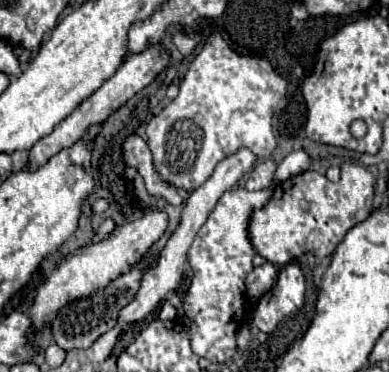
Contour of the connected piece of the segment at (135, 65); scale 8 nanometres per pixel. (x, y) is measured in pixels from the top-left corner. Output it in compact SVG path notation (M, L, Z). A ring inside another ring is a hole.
M156 44L156 46L150 46L148 50L144 50L142 54L134 54L134 56L130 56L120 68L118 68L118 72L112 76L112 78L108 78L94 94L90 94L88 98L84 98L76 108L74 108L74 112L68 116L68 118L64 118L56 128L54 128L54 132L52 134L48 134L46 138L42 138L42 140L38 140L32 148L30 148L30 154L28 154L28 166L30 166L30 170L38 170L38 166L42 166L42 162L48 162L54 154L58 154L60 150L64 150L64 148L70 148L74 142L78 142L92 126L98 126L98 124L102 124L110 114L114 114L128 98L132 98L136 92L140 92L142 88L146 88L156 76L158 76L158 72L162 70L162 68L166 68L168 66L168 52L160 46L160 44Z

